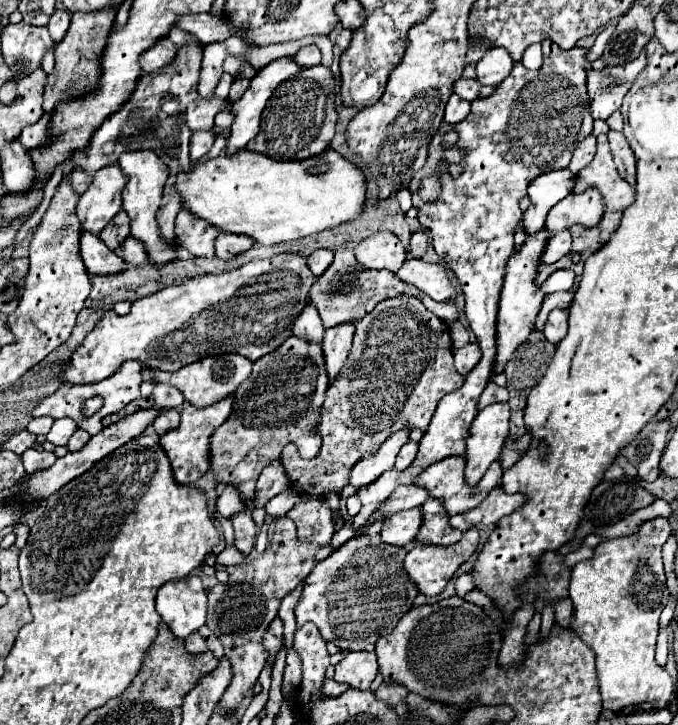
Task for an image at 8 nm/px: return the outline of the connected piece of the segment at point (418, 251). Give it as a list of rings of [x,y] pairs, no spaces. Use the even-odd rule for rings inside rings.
[[[423,231],[413,233],[411,243],[409,243],[409,257],[421,259],[425,255],[425,249],[427,249],[427,235]]]

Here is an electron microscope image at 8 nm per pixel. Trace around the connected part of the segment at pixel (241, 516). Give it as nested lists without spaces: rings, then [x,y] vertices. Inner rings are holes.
[[[245,503],[245,509],[231,517],[231,523],[235,529],[235,547],[245,555],[251,553],[251,549],[255,545],[255,537],[257,537],[257,525],[251,517],[251,511],[253,511],[253,507],[249,507]]]

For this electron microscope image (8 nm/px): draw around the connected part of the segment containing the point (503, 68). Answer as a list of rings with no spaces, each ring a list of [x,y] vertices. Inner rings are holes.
[[[493,47],[475,65],[477,81],[481,85],[495,87],[495,85],[499,85],[511,73],[511,67],[513,67],[511,55],[505,49]]]

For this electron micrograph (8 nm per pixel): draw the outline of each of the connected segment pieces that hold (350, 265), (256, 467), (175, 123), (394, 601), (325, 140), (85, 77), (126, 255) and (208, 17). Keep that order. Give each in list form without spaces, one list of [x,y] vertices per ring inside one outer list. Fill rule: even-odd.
[[[339,249],[335,251],[335,259],[333,263],[325,269],[325,273],[321,277],[315,279],[311,291],[309,291],[309,303],[317,309],[321,321],[323,321],[323,327],[329,329],[329,327],[335,327],[335,325],[343,325],[343,323],[357,323],[361,317],[365,317],[367,313],[371,313],[371,309],[383,301],[383,299],[389,299],[389,297],[397,297],[401,293],[409,293],[409,295],[415,295],[419,297],[425,307],[429,311],[433,311],[435,315],[439,315],[443,321],[447,323],[453,323],[457,317],[459,317],[459,309],[457,309],[457,303],[455,301],[433,301],[431,297],[425,297],[421,291],[413,289],[411,285],[405,285],[401,283],[395,273],[389,273],[385,269],[381,271],[375,271],[375,269],[365,269],[357,259],[355,259],[355,253],[353,249]]]
[[[289,337],[279,349],[255,361],[251,377],[235,391],[229,419],[211,435],[209,463],[215,479],[233,485],[243,501],[251,501],[261,469],[273,457],[279,457],[287,443],[295,443],[301,449],[301,457],[313,459],[321,449],[315,427],[327,385],[321,345],[309,345],[307,341]]]
[[[187,41],[183,47],[179,47],[175,59],[161,71],[149,73],[137,81],[135,91],[131,93],[129,101],[115,113],[111,113],[101,127],[97,127],[89,139],[89,145],[85,149],[79,149],[73,155],[73,171],[85,171],[87,175],[97,173],[97,169],[117,163],[117,157],[125,151],[137,151],[137,149],[153,149],[169,167],[171,177],[177,173],[177,165],[189,165],[189,129],[185,129],[185,107],[197,99],[197,77],[201,69],[201,43],[199,41]],[[167,99],[177,99],[179,111],[173,115],[163,115],[163,103]]]
[[[379,517],[367,527],[365,535],[351,537],[327,559],[319,561],[305,579],[301,599],[295,607],[297,625],[313,621],[325,639],[331,633],[331,641],[345,651],[373,651],[377,639],[395,629],[419,593],[403,567],[407,549],[379,541],[385,519]]]
[[[323,65],[301,69],[273,91],[261,115],[261,131],[247,143],[247,149],[263,153],[271,159],[307,159],[321,155],[335,135],[337,117],[335,77],[331,69]]]
[[[103,9],[93,13],[75,13],[71,17],[71,27],[61,43],[55,45],[55,67],[51,75],[47,75],[45,83],[45,101],[43,111],[53,113],[57,103],[65,95],[85,97],[97,89],[101,79],[101,59],[111,33],[111,25],[115,19],[115,9]]]
[[[131,235],[115,249],[115,253],[117,253],[119,257],[123,257],[123,259],[125,259],[127,263],[131,263],[131,265],[141,265],[141,263],[147,261],[145,245],[141,245],[141,241],[137,241],[137,239],[131,237]]]
[[[193,13],[181,15],[175,25],[179,29],[183,29],[183,31],[189,31],[189,33],[197,35],[203,45],[227,39],[231,35],[237,35],[237,31],[239,31],[233,25],[229,25],[229,21],[225,21],[225,17],[215,17],[211,13],[205,13],[205,15],[193,15]]]

